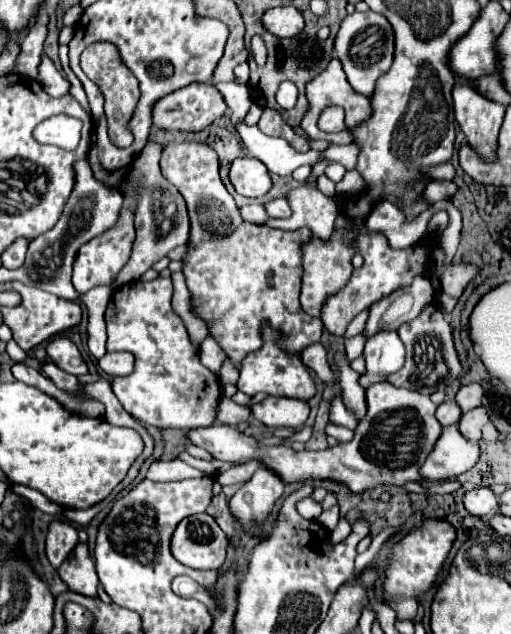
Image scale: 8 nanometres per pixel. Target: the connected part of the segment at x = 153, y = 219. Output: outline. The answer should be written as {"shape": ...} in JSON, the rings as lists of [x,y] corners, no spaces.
{"shape":[[[154,140],[148,142],[146,148],[140,152],[140,156],[131,165],[128,192],[132,192],[132,196],[138,196],[138,200],[136,200],[136,208],[138,210],[134,212],[136,242],[134,242],[132,256],[130,256],[128,264],[118,274],[118,284],[140,280],[140,276],[154,262],[158,262],[160,258],[164,258],[176,246],[186,244],[186,240],[188,240],[190,220],[188,220],[188,212],[186,212],[186,204],[182,200],[182,194],[162,176],[162,172],[158,168],[162,148],[164,146],[158,144],[158,142],[154,142]]]}

